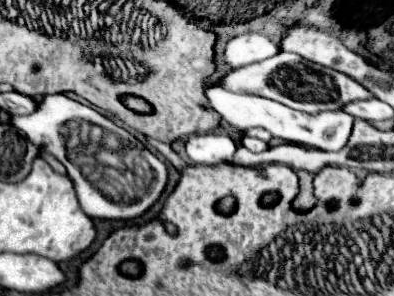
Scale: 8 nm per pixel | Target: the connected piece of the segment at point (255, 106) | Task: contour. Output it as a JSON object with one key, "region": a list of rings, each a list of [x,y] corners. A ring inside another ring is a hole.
{"region":[[[211,85],[207,89],[207,97],[215,111],[221,113],[225,121],[237,127],[267,127],[275,139],[283,139],[287,143],[299,143],[305,147],[321,149],[321,151],[339,151],[347,145],[347,139],[351,135],[353,117],[347,115],[343,109],[337,111],[321,111],[315,115],[299,113],[283,103],[275,103],[271,99],[251,95],[251,93],[233,93],[225,89],[223,85]]]}

